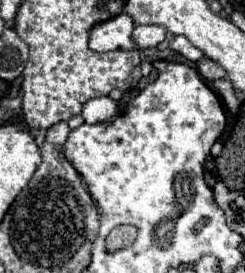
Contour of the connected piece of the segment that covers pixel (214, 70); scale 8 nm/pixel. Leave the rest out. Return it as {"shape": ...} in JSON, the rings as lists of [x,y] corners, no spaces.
{"shape":[[[201,59],[201,61],[199,61],[199,73],[201,73],[201,77],[207,79],[207,81],[223,79],[223,77],[227,75],[225,69],[223,69],[221,65],[217,65],[215,61],[211,61],[211,59]]]}

